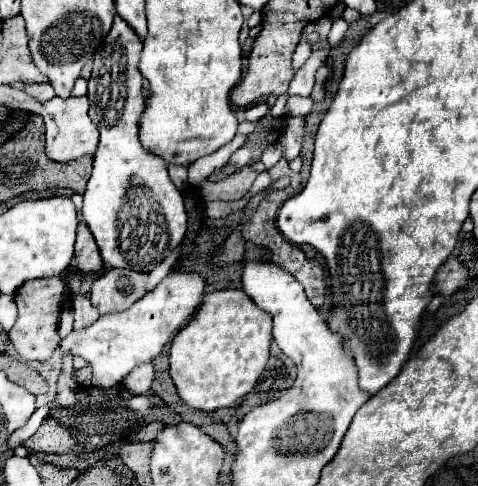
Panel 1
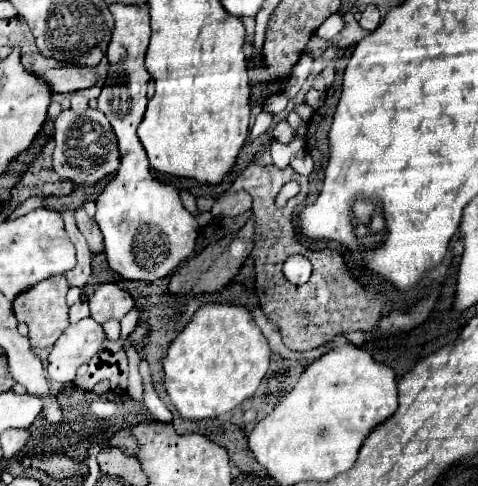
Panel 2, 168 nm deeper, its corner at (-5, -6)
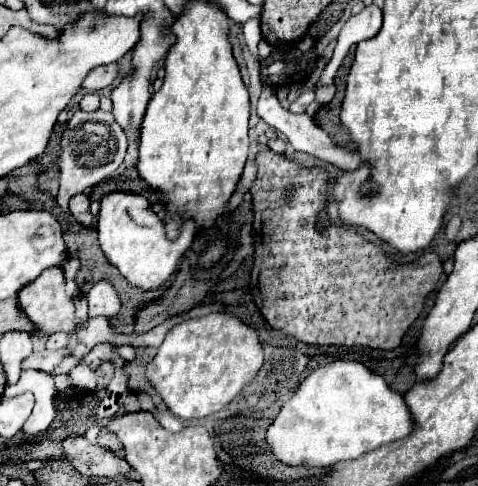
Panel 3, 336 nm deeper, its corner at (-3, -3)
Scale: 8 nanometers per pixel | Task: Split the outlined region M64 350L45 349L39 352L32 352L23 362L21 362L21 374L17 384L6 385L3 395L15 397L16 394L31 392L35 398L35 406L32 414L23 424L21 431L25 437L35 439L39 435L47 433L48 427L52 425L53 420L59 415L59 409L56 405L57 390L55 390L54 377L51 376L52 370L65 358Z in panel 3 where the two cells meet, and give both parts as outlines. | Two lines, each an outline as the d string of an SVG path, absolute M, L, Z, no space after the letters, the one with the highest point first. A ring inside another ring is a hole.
M45 349L39 352L32 352L23 362L21 369L34 369L51 373L56 366L65 358L64 350Z
M21 369L18 383L5 386L3 395L7 397L15 397L16 394L24 392L31 392L34 395L34 410L21 428L25 437L29 439L35 439L47 433L48 427L59 415L55 401L57 390L55 390L54 383L54 377L47 372Z

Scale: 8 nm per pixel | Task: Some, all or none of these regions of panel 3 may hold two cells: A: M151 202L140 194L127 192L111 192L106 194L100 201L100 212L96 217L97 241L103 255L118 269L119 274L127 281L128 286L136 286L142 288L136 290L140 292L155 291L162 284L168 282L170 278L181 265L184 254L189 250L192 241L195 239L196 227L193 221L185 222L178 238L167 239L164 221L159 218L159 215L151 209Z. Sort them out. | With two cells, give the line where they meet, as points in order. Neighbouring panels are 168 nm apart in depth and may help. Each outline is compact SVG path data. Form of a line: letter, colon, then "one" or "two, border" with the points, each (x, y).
A: one

